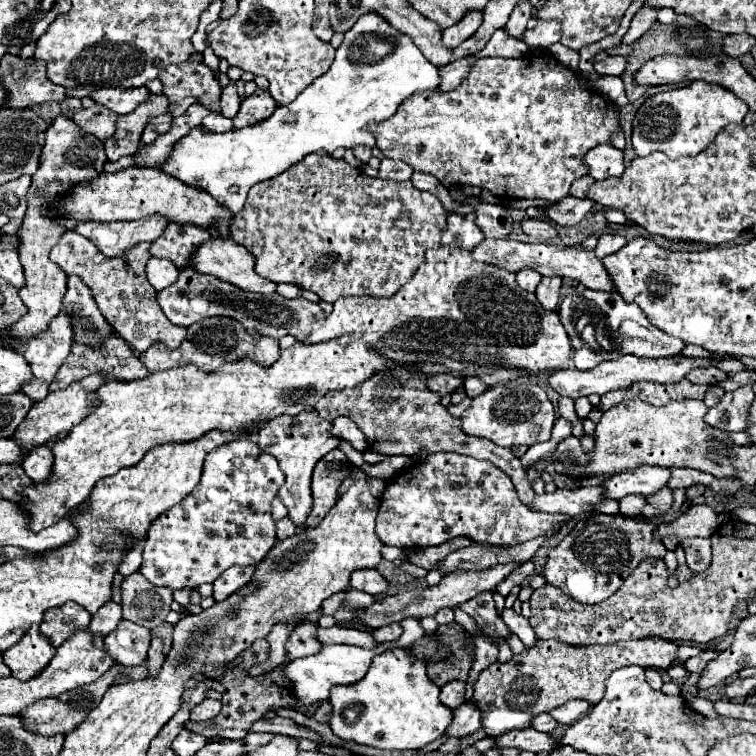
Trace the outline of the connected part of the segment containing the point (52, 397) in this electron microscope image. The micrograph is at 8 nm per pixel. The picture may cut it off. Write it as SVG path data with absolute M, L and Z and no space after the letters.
M91 374L83 380L73 382L71 386L63 388L63 390L55 390L49 392L41 402L35 402L27 414L27 418L17 426L15 434L19 438L19 442L23 442L23 446L27 446L29 450L39 446L39 444L47 444L51 438L57 438L57 434L65 434L67 430L71 430L73 426L77 426L87 414L91 414L95 410L97 404L93 404L87 396L93 394L99 386L111 382L113 378L109 378L107 374Z

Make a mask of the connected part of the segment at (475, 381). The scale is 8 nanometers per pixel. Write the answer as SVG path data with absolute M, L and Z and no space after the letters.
M471 376L471 378L467 378L467 380L465 380L465 392L467 392L467 396L475 398L475 396L483 394L485 390L487 390L487 386L485 386L485 382L483 382L481 378Z

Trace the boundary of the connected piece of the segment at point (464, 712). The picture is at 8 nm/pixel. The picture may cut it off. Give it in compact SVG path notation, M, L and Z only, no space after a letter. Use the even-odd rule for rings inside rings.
M465 702L453 714L453 724L447 728L449 736L467 736L481 728L481 710L473 702Z

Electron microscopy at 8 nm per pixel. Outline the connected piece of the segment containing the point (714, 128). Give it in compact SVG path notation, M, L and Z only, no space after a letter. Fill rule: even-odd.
M693 82L685 88L659 92L647 98L633 120L633 150L637 156L649 156L655 150L665 152L669 158L695 156L709 148L715 136L729 124L741 124L749 106L731 94L727 88L707 82Z

